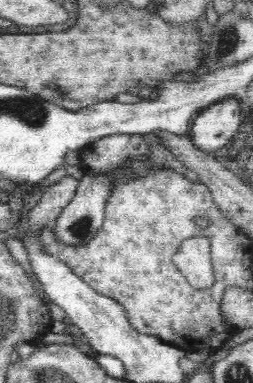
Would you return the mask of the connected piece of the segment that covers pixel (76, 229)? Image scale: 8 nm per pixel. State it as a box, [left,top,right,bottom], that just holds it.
[54,174,109,246]

